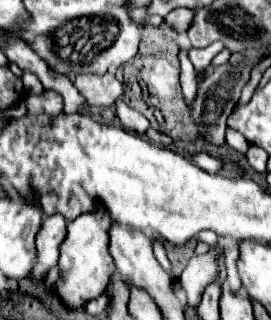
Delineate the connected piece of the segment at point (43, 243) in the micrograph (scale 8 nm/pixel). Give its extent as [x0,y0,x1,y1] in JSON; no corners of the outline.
[30,215,66,281]

